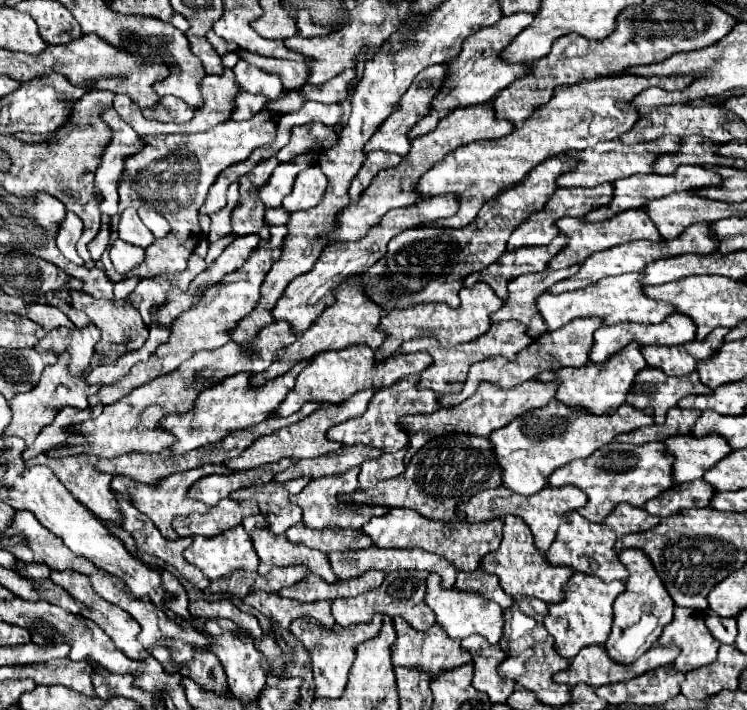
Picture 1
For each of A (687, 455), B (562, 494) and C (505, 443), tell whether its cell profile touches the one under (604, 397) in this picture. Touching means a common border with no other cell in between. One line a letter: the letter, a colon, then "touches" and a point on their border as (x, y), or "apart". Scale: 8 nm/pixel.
A: apart
B: apart
C: touches (587, 409)

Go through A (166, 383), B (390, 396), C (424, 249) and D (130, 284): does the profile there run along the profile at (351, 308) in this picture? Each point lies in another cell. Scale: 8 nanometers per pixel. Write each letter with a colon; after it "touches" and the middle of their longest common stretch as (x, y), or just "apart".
A: touches (275, 355)
B: apart
C: touches (370, 297)
D: apart

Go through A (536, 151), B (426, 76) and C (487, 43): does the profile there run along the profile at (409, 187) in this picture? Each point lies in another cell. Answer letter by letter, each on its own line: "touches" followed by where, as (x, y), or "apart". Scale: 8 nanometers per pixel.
A: touches (452, 152)
B: touches (410, 149)
C: touches (448, 114)

